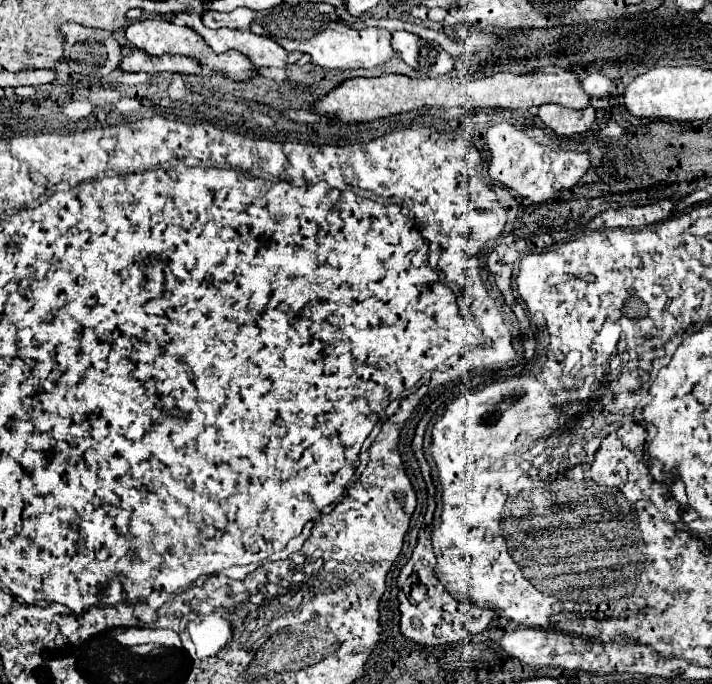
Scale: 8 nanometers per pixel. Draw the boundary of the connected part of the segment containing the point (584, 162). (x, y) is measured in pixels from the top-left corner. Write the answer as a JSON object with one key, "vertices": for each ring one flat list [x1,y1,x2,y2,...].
{"vertices":[[506,121,496,123,488,129,486,143,492,155,488,167,490,177,508,189,514,189,518,195,530,199,532,203,556,199,562,189,572,189,590,167,588,153,548,149,544,145,538,145,524,131,518,131,512,123]]}

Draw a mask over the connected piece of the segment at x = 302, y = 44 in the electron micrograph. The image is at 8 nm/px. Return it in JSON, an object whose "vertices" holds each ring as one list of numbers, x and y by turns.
{"vertices":[[300,3,276,5,270,11,258,11,256,23,250,27,258,35,266,35,282,45,286,51,300,51,312,57,314,65,326,69,372,69,390,61,396,51,392,49,392,33,380,27,354,29,338,21,338,13,328,3]]}

